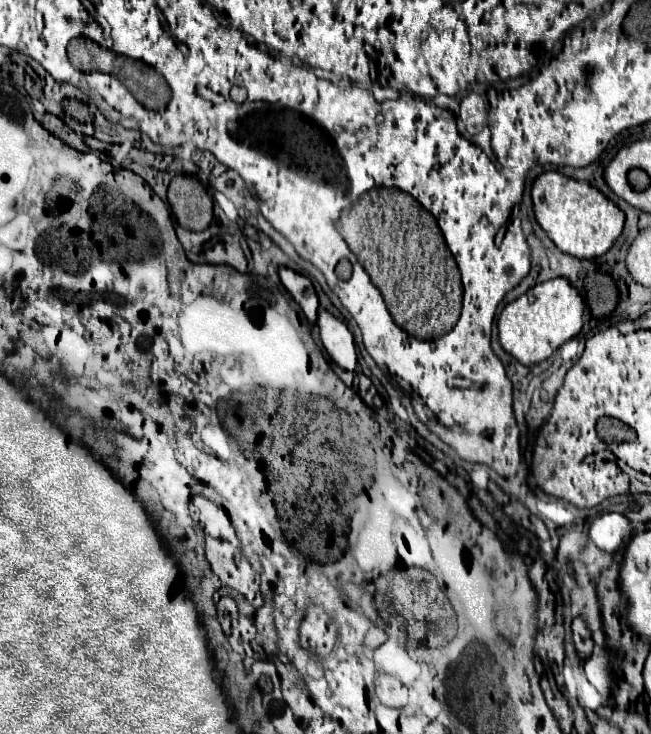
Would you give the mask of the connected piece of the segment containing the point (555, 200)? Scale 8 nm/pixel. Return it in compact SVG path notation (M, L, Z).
M545 172L533 182L531 196L537 222L555 242L555 246L569 256L581 260L599 258L613 248L623 232L625 214L589 182L579 182L559 172Z

